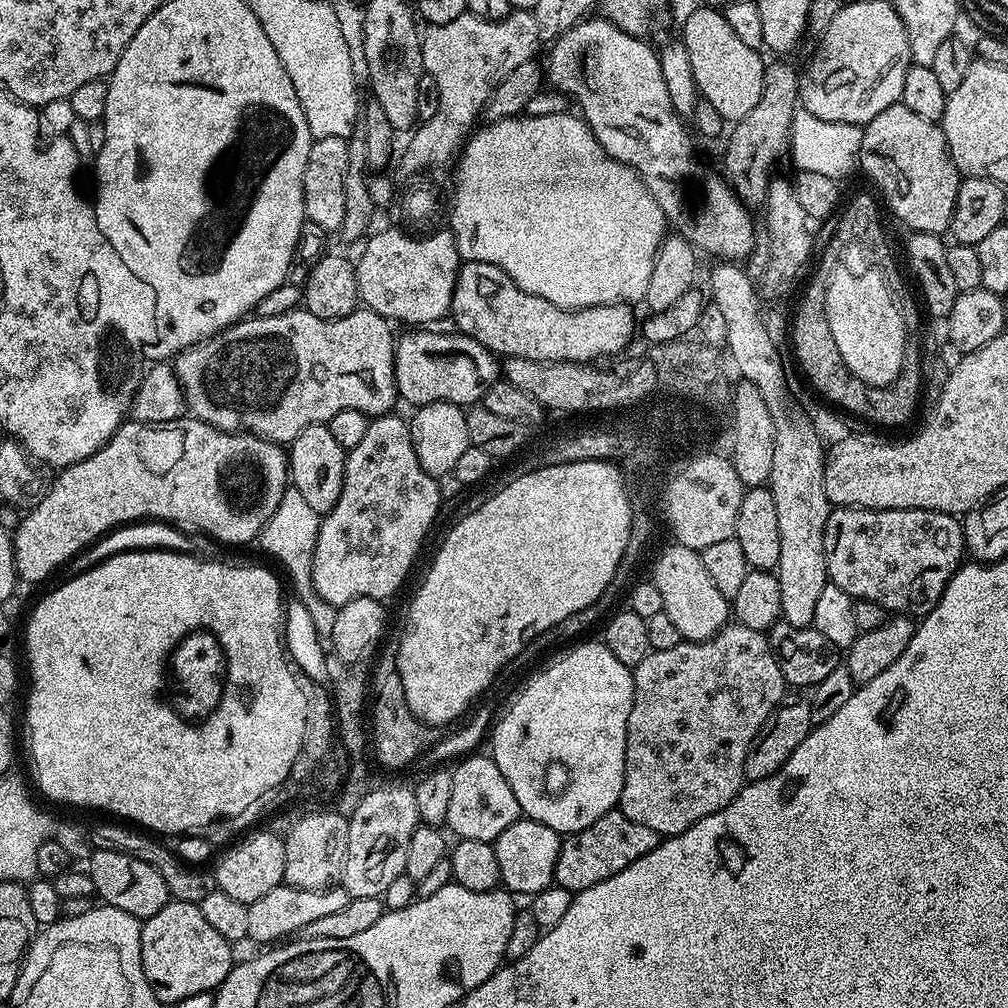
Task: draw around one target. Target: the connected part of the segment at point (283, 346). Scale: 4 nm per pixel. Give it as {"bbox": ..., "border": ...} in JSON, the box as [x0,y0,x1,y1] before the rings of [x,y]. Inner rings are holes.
{"bbox":[174,306,398,446],"border":[[[360,306],[356,311],[351,312],[346,318],[337,320],[323,320],[306,310],[300,312],[276,312],[273,316],[264,316],[261,320],[252,320],[245,318],[238,324],[233,324],[231,328],[224,329],[216,336],[211,336],[208,340],[203,340],[200,344],[194,345],[193,348],[186,348],[183,352],[175,357],[174,371],[176,379],[180,381],[180,387],[184,390],[184,402],[187,411],[195,419],[206,422],[215,428],[221,428],[224,432],[241,434],[240,432],[256,432],[255,434],[261,440],[270,440],[274,444],[281,446],[291,445],[292,439],[306,426],[315,424],[327,424],[334,414],[342,410],[358,410],[370,418],[383,416],[391,413],[395,404],[398,404],[396,395],[396,379],[394,378],[394,354],[396,353],[397,337],[392,336],[393,325],[385,317],[380,316],[377,312],[372,312],[369,308]]]}

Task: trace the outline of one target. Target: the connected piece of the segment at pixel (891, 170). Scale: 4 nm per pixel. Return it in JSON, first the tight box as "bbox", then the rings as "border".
{"bbox":[859,102,962,233],"border":[[[901,102],[882,110],[878,118],[863,125],[862,131],[859,171],[876,183],[889,210],[912,232],[947,233],[962,175],[952,161],[941,125],[914,114]]]}

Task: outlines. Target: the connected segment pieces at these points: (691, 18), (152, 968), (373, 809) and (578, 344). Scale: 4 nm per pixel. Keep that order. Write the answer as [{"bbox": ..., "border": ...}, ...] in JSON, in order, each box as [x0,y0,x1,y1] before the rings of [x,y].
[{"bbox":[682,8,766,122],"border":[[[696,8],[685,18],[682,39],[686,54],[690,54],[697,93],[718,110],[725,122],[746,118],[758,106],[758,98],[762,98],[766,64],[760,61],[761,53],[741,42],[730,22],[726,22],[723,11],[715,12],[712,8]]]},{"bbox":[140,899,234,1006],"border":[[[169,899],[168,904],[162,906],[162,910],[158,910],[158,914],[141,923],[140,941],[142,942],[142,970],[154,994],[164,1006],[173,1006],[179,1000],[198,995],[199,992],[211,993],[220,987],[220,983],[228,977],[234,966],[233,945],[226,938],[222,938],[222,934],[218,934],[218,930],[214,930],[214,926],[210,926],[206,918],[202,918],[202,910],[198,904]]]},{"bbox":[342,787,421,898],"border":[[[373,787],[362,798],[358,810],[348,817],[348,845],[346,846],[346,862],[344,863],[344,875],[342,886],[347,890],[351,898],[383,897],[386,886],[394,882],[394,878],[405,875],[406,853],[410,847],[410,837],[421,823],[418,814],[418,806],[414,802],[412,788],[376,788]]]},{"bbox":[450,260,632,364],"border":[[[469,260],[461,263],[460,273],[454,286],[454,298],[450,320],[465,336],[473,336],[481,346],[500,358],[521,356],[527,360],[542,360],[549,364],[560,364],[563,360],[574,364],[600,362],[605,358],[616,358],[632,340],[632,312],[627,303],[603,304],[593,308],[569,310],[559,308],[546,298],[526,294],[498,266],[486,262]]]}]

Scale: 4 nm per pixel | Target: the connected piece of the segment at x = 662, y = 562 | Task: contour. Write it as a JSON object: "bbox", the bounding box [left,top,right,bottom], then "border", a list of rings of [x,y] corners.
{"bbox":[650,542,730,641],"border":[[[675,542],[660,552],[650,572],[650,579],[662,594],[664,612],[678,626],[678,634],[685,641],[709,640],[730,620],[730,600],[710,582],[706,566],[702,566],[700,552]]]}

